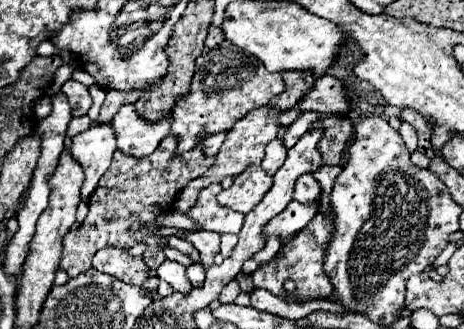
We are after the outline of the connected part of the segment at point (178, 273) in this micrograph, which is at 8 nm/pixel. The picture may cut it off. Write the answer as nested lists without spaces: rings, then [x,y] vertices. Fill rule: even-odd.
[[[165,258],[165,262],[159,266],[157,276],[161,278],[161,280],[169,282],[176,292],[187,294],[192,289],[191,282],[186,275],[185,266],[179,264],[179,262],[171,262],[169,258]]]

